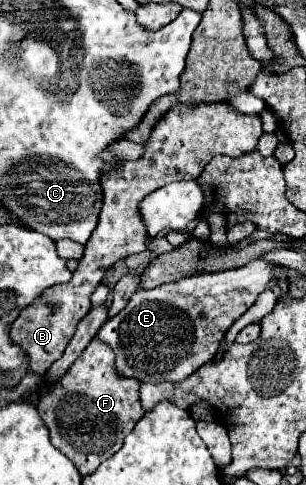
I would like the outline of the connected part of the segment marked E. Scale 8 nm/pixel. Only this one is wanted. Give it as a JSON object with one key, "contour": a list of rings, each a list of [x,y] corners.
{"contour":[[[256,259],[238,269],[210,275],[192,275],[156,289],[138,289],[120,315],[110,317],[96,337],[116,353],[116,371],[140,383],[184,381],[204,363],[212,361],[230,325],[268,287],[276,271],[290,269],[278,263]]]}

